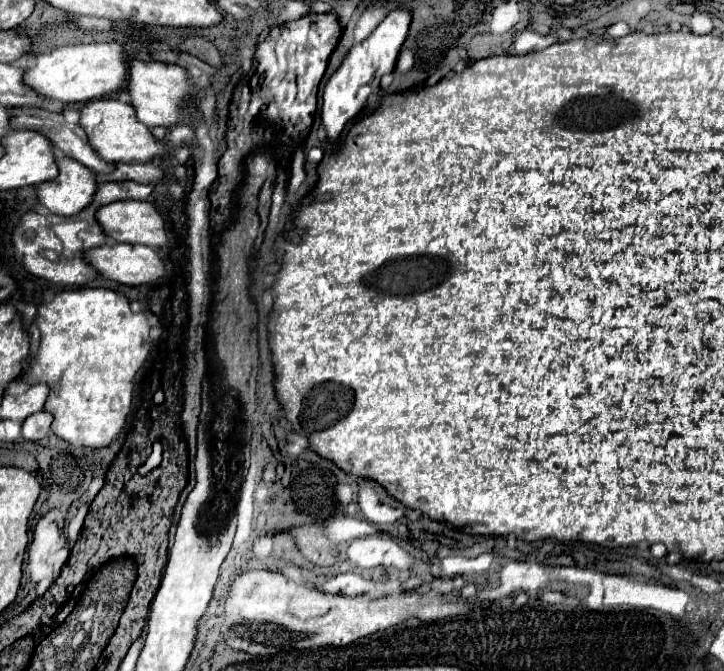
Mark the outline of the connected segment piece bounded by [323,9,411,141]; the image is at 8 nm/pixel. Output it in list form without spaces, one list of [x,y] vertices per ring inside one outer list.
[[[405,9],[391,11],[365,41],[351,47],[351,51],[343,59],[341,67],[327,81],[325,93],[323,93],[323,125],[325,125],[327,137],[331,141],[337,139],[341,135],[343,127],[363,109],[367,97],[373,93],[373,89],[379,87],[381,77],[385,73],[393,73],[397,55],[407,37],[409,19],[411,19],[411,15]]]

